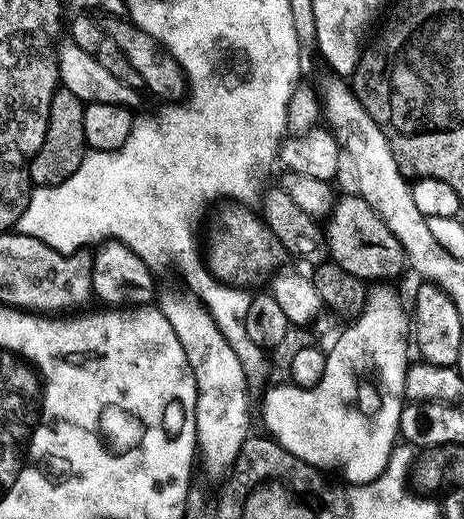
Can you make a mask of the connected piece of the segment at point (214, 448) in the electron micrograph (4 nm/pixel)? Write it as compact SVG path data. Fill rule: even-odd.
M168 291L159 296L158 306L160 312L170 321L174 333L178 333L178 341L182 341L182 349L186 353L186 361L194 373L194 385L196 386L196 408L194 409L194 421L196 422L196 450L199 462L204 462L204 467L212 475L223 476L231 471L244 442L249 439L252 427L252 415L254 419L254 403L248 400L248 382L250 376L244 371L242 361L238 359L230 344L218 329L211 313L201 302L191 294L183 295L180 291Z

